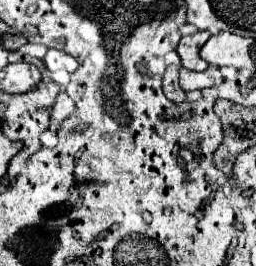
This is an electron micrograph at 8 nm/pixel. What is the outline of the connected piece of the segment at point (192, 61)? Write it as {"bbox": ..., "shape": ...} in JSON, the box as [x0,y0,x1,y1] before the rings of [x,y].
{"bbox":[177,31,211,71],"shape":[[[197,31],[195,35],[187,35],[179,41],[177,53],[181,55],[183,67],[187,67],[191,71],[205,71],[207,69],[207,63],[199,57],[199,51],[207,43],[209,37],[211,37],[209,31]]]}

